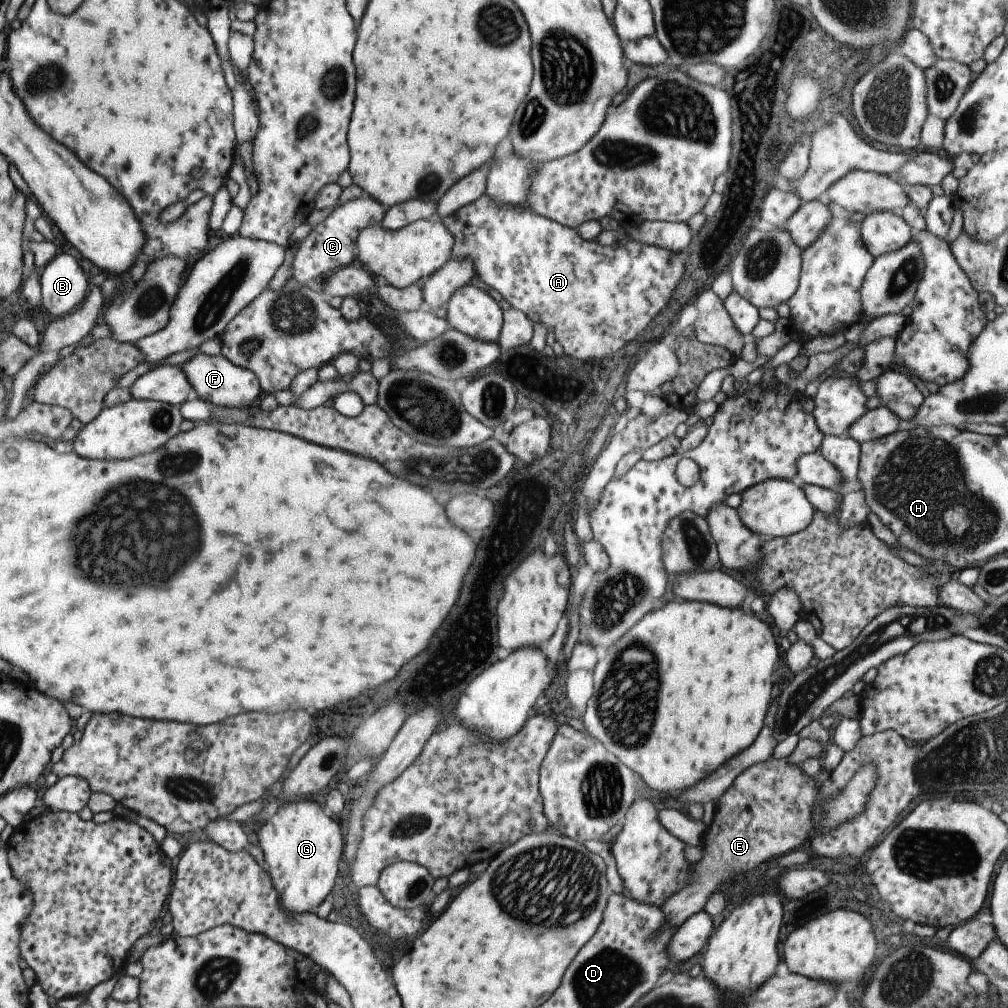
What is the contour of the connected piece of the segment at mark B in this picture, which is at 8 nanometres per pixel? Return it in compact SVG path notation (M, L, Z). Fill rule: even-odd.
M57 252L41 270L38 276L40 290L40 309L48 312L50 317L60 317L76 310L82 304L87 290L87 279L79 264L67 254Z

